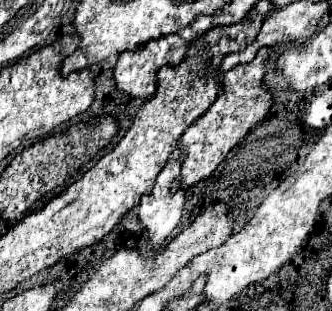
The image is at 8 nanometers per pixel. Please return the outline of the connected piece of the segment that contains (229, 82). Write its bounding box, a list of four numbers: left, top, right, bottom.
[173,49,271,189]

